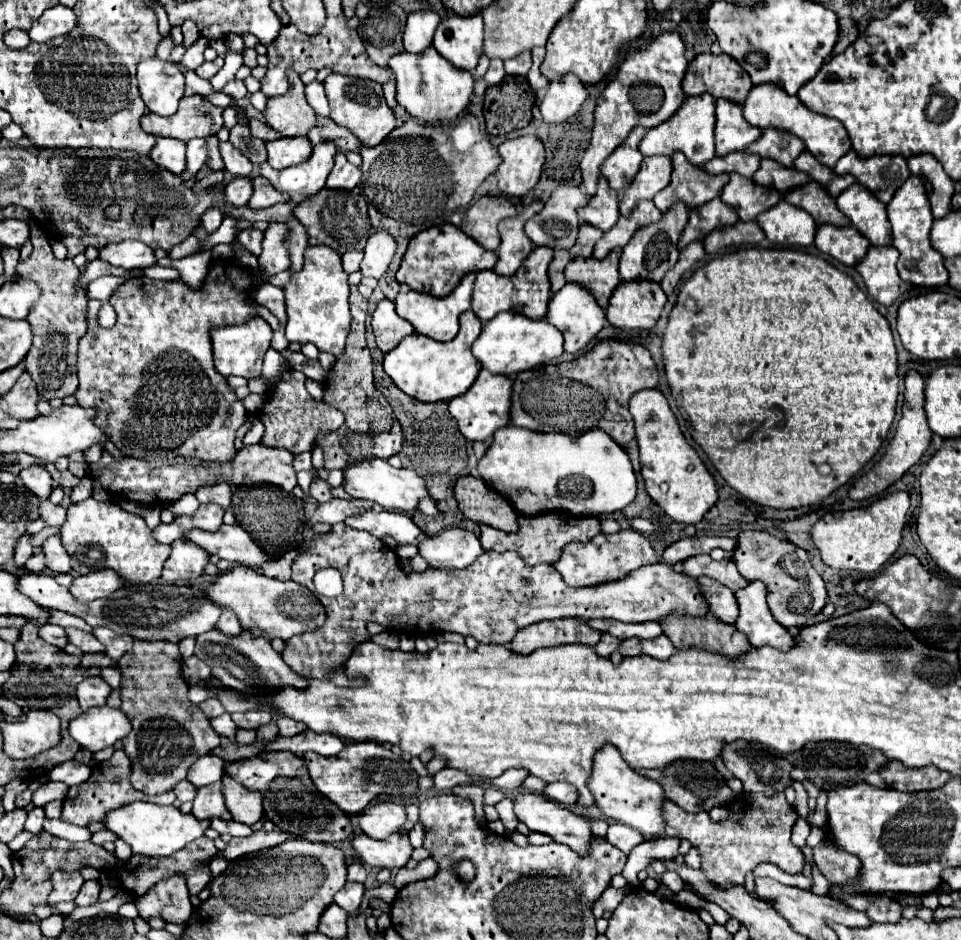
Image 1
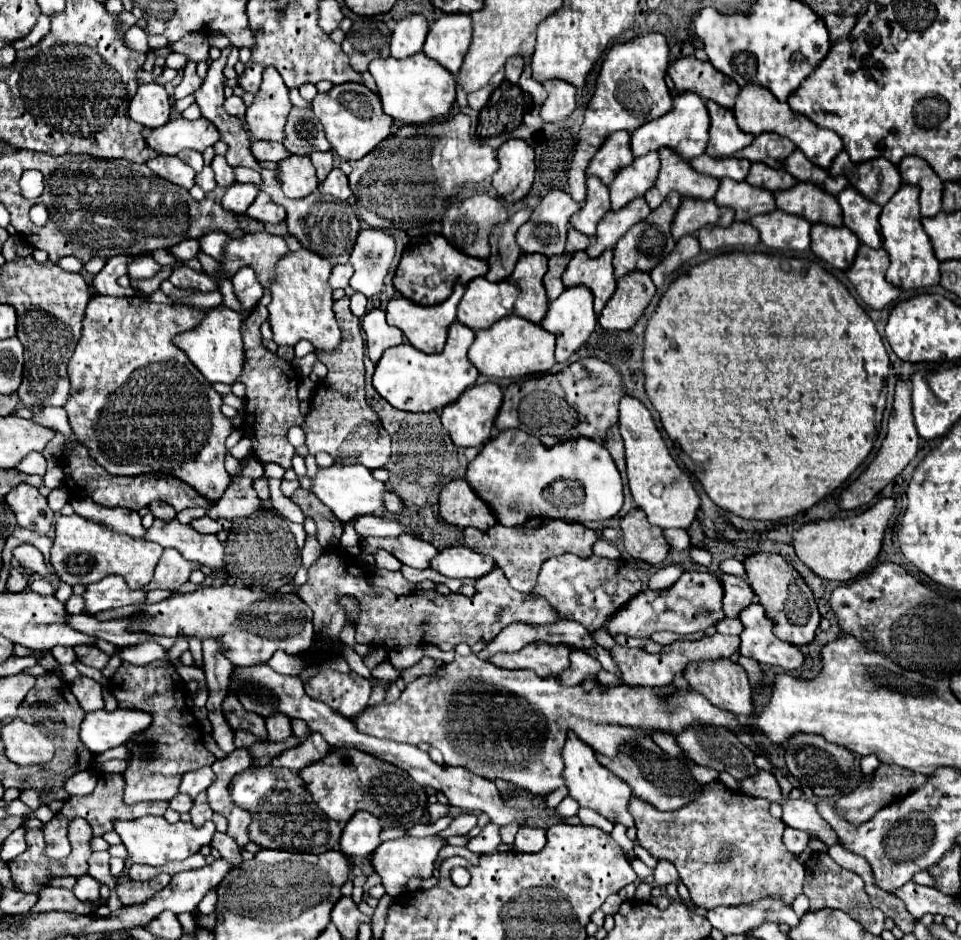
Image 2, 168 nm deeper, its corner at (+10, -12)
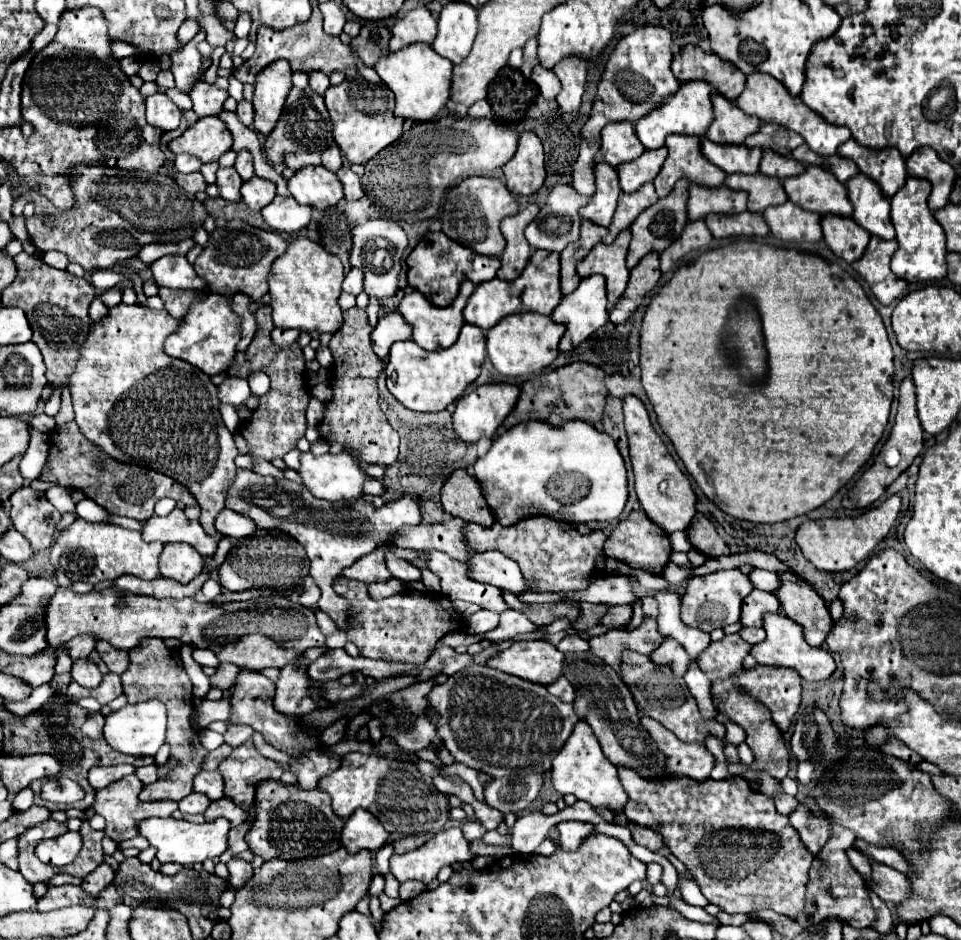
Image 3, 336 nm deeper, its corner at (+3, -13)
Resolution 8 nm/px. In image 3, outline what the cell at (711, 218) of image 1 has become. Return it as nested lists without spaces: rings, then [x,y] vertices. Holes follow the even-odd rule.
[[[691,184],[689,190],[689,220],[705,218],[707,214],[739,214],[747,210],[747,192],[723,186],[707,188],[701,184]]]

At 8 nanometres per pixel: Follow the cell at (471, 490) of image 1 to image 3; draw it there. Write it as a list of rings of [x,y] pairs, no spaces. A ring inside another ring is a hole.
[[[453,470],[441,488],[443,510],[465,522],[475,522],[479,526],[491,526],[495,522],[475,476],[467,470]]]

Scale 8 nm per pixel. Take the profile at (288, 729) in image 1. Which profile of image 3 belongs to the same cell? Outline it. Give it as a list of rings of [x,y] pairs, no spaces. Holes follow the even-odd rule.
[[[299,654],[281,668],[275,694],[277,712],[285,712],[287,716],[305,716],[311,710],[317,710],[317,702],[309,692],[307,666],[309,662],[303,654]]]

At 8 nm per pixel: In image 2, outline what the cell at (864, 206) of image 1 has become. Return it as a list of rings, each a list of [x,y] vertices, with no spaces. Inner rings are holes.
[[[850,185],[846,187],[846,191],[842,191],[842,195],[838,195],[838,203],[844,213],[844,225],[860,239],[860,243],[872,249],[880,249],[882,235],[880,235],[878,215],[882,207],[858,195],[858,191],[854,191],[854,187]]]

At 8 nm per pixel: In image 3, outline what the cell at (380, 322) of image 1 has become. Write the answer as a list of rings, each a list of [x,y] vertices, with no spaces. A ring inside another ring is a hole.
[[[389,312],[379,318],[379,324],[375,326],[371,340],[373,340],[373,350],[379,358],[389,356],[389,348],[393,342],[399,340],[409,340],[411,338],[411,326],[407,320],[401,318],[399,312]]]

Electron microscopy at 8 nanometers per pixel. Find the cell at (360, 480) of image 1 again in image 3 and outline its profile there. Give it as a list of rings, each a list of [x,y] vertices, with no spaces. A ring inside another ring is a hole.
[[[301,452],[299,454],[299,476],[305,484],[305,488],[315,496],[315,498],[325,498],[331,502],[339,502],[339,500],[353,500],[363,496],[361,488],[363,482],[369,478],[363,468],[359,464],[353,462],[353,458],[347,452],[341,454],[323,454],[323,456],[313,456],[311,452]]]

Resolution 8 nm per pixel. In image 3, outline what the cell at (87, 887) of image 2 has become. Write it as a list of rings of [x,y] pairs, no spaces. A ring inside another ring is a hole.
[[[101,864],[101,866],[97,866],[91,874],[87,874],[85,876],[85,880],[83,880],[83,884],[81,884],[81,888],[85,890],[85,892],[89,892],[89,894],[93,894],[93,896],[97,896],[107,884],[111,884],[113,882],[113,878],[115,878],[115,872],[113,872],[113,868],[109,866],[109,864]]]

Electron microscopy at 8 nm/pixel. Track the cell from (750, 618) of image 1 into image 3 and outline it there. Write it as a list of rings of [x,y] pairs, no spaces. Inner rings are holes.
[[[767,614],[765,616],[765,632],[767,638],[765,642],[753,646],[751,656],[757,660],[757,664],[767,664],[767,666],[783,666],[783,668],[793,668],[801,674],[801,678],[805,678],[807,682],[821,682],[827,680],[835,670],[837,664],[833,660],[833,656],[823,650],[823,648],[813,648],[805,642],[803,638],[803,628],[801,624],[793,622],[791,618],[783,616],[783,614]]]

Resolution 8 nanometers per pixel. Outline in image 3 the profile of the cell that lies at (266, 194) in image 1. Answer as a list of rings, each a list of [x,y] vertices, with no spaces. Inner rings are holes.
[[[277,196],[261,210],[265,222],[279,232],[295,232],[311,222],[311,206],[301,206],[293,196]]]

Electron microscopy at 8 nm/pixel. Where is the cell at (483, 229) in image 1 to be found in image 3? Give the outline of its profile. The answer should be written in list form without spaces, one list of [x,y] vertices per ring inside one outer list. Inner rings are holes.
[[[473,176],[463,180],[461,184],[457,184],[455,188],[451,188],[445,196],[445,204],[441,208],[441,222],[443,222],[443,232],[471,248],[477,254],[485,254],[485,256],[499,256],[505,250],[505,238],[499,230],[499,222],[505,216],[511,216],[519,210],[519,204],[515,202],[515,198],[511,196],[511,192],[507,190],[507,186],[497,180],[497,178],[481,178],[481,176]]]

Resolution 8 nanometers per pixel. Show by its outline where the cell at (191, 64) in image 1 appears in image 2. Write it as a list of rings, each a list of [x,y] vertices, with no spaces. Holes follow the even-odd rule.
[[[188,61],[186,67],[184,67],[184,77],[182,77],[182,81],[176,85],[174,99],[182,99],[182,97],[186,97],[186,95],[192,95],[192,93],[200,87],[200,83],[202,83],[202,79],[196,75],[194,63]]]

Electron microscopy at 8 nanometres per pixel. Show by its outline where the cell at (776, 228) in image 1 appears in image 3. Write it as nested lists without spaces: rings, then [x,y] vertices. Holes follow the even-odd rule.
[[[787,200],[781,206],[765,208],[763,216],[771,228],[771,234],[783,242],[799,244],[799,242],[819,242],[823,238],[821,216],[803,210],[791,200]]]

